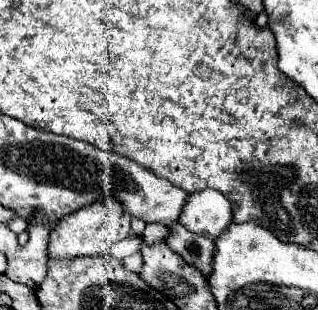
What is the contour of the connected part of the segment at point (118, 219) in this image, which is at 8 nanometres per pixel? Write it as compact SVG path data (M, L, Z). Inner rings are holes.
M116 198L98 200L94 204L86 204L78 208L78 212L72 212L70 216L64 216L50 232L50 244L48 244L48 256L50 258L74 258L74 256L104 256L110 252L110 246L130 234L130 222L134 216L124 212L122 202Z

